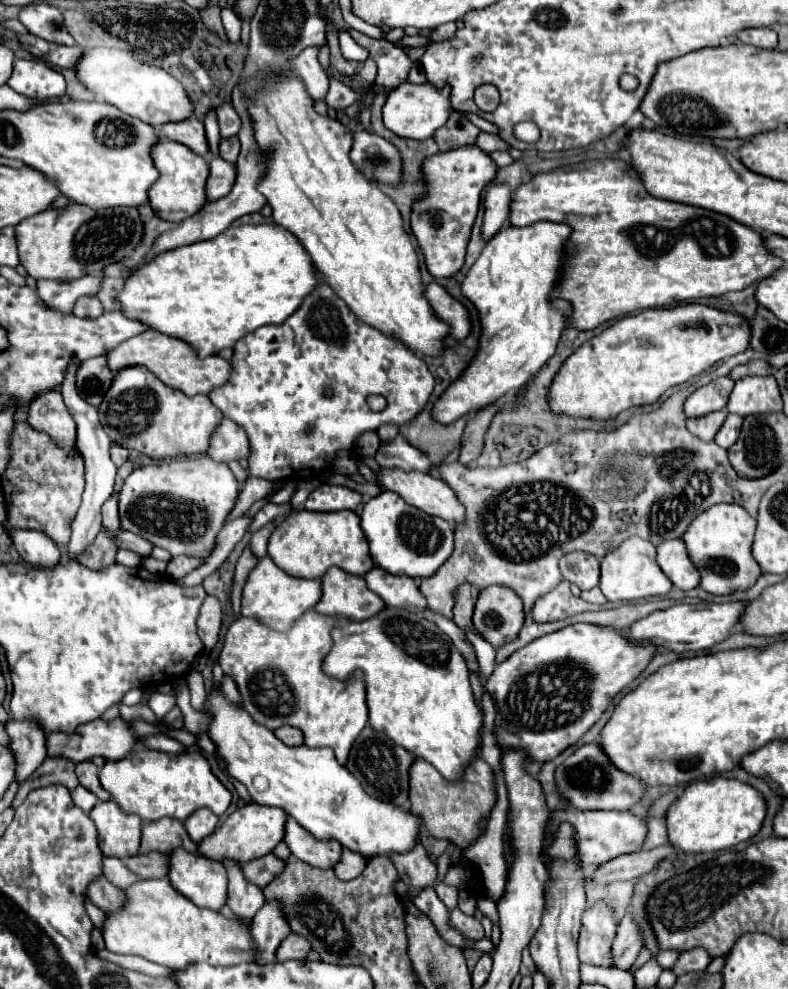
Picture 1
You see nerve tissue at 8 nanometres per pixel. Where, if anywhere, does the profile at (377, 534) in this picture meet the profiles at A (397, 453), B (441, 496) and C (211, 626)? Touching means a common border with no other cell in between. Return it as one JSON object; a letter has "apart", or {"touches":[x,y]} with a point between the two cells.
{"A":"apart","B":{"touches":[419,508]},"C":"apart"}

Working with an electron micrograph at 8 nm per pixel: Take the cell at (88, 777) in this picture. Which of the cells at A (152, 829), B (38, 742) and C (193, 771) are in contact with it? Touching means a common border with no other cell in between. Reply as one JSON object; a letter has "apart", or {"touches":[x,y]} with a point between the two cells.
{"A":"apart","B":"apart","C":{"touches":[102,785]}}

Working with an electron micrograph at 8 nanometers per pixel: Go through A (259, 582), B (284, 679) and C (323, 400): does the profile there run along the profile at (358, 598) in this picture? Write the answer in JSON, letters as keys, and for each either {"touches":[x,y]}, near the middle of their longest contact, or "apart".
{"A":{"touches":[321,592]},"B":{"touches":[330,615]},"C":"apart"}

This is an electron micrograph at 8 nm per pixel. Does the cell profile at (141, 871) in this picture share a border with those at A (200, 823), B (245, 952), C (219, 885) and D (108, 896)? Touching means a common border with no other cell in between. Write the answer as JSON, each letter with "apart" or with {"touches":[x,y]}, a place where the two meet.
{"A":"apart","B":{"touches":[152,878]},"C":{"touches":[168,865]},"D":"apart"}

